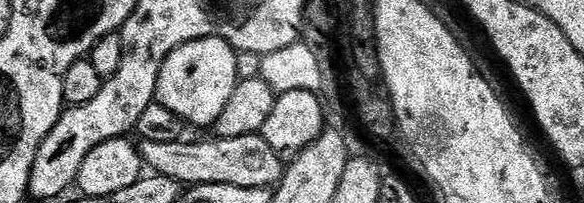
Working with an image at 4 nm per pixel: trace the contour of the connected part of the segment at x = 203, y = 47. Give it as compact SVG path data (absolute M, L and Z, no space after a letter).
M204 37L181 45L175 51L171 51L171 55L167 55L159 71L156 104L179 115L186 126L212 127L219 115L223 115L223 107L227 107L227 99L231 99L237 86L237 60L237 50L218 37Z

